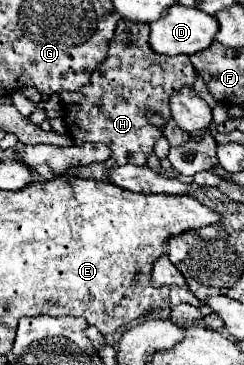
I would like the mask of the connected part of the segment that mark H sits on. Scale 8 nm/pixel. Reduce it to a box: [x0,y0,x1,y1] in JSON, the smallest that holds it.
[60,19,196,181]

